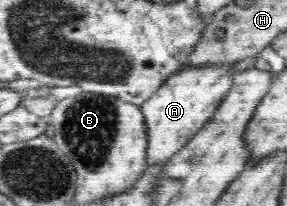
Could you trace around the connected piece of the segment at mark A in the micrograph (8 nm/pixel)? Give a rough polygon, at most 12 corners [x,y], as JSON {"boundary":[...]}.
{"boundary":[[232,67],[169,76],[141,105],[145,161],[162,166],[203,129]]}

